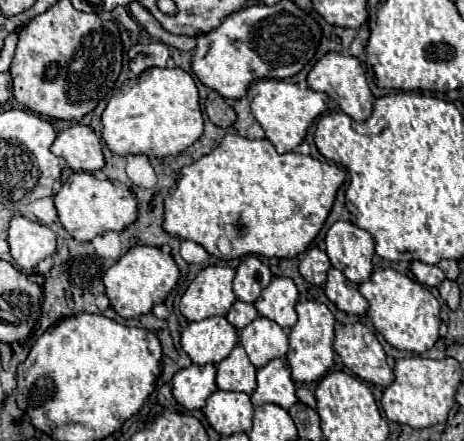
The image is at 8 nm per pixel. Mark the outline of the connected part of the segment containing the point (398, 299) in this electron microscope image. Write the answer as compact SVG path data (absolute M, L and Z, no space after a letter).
M378 269L364 281L360 287L362 297L368 301L368 315L376 327L376 331L396 349L424 353L438 341L438 325L440 325L440 303L438 299L418 281L394 271L394 269Z

